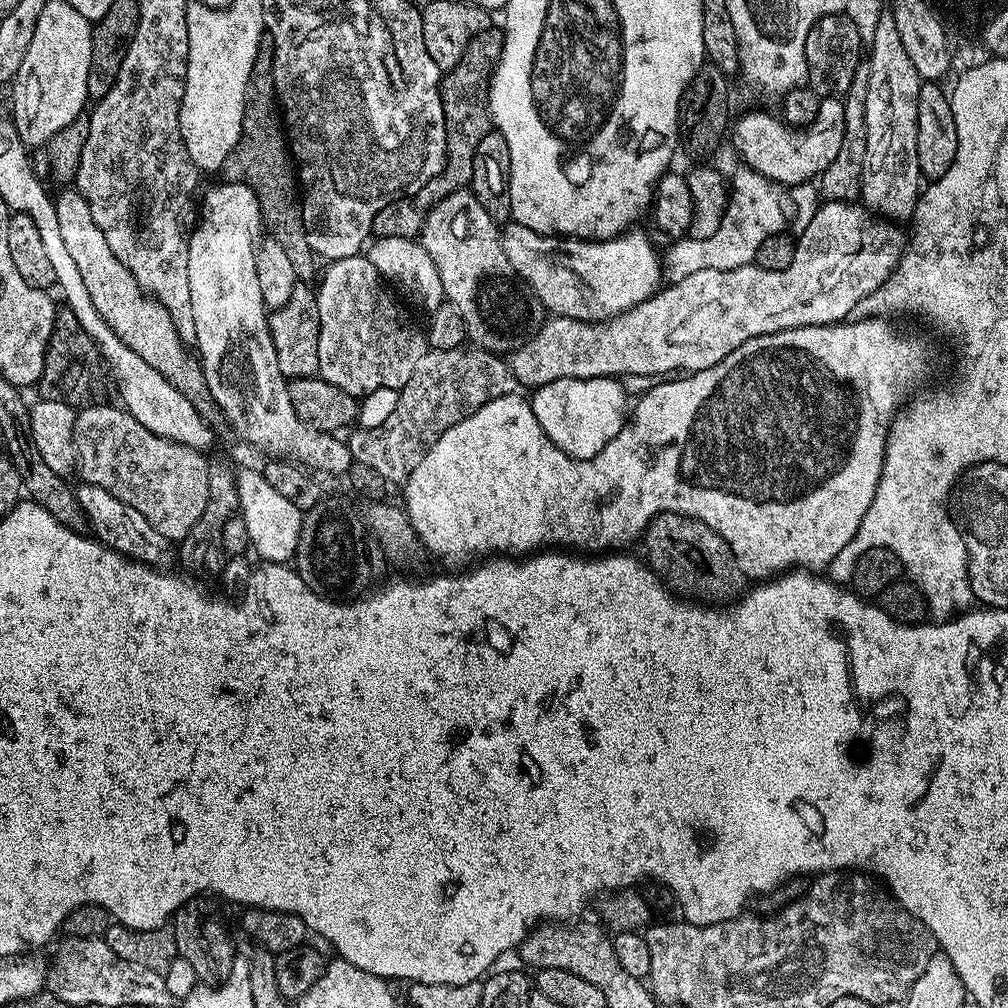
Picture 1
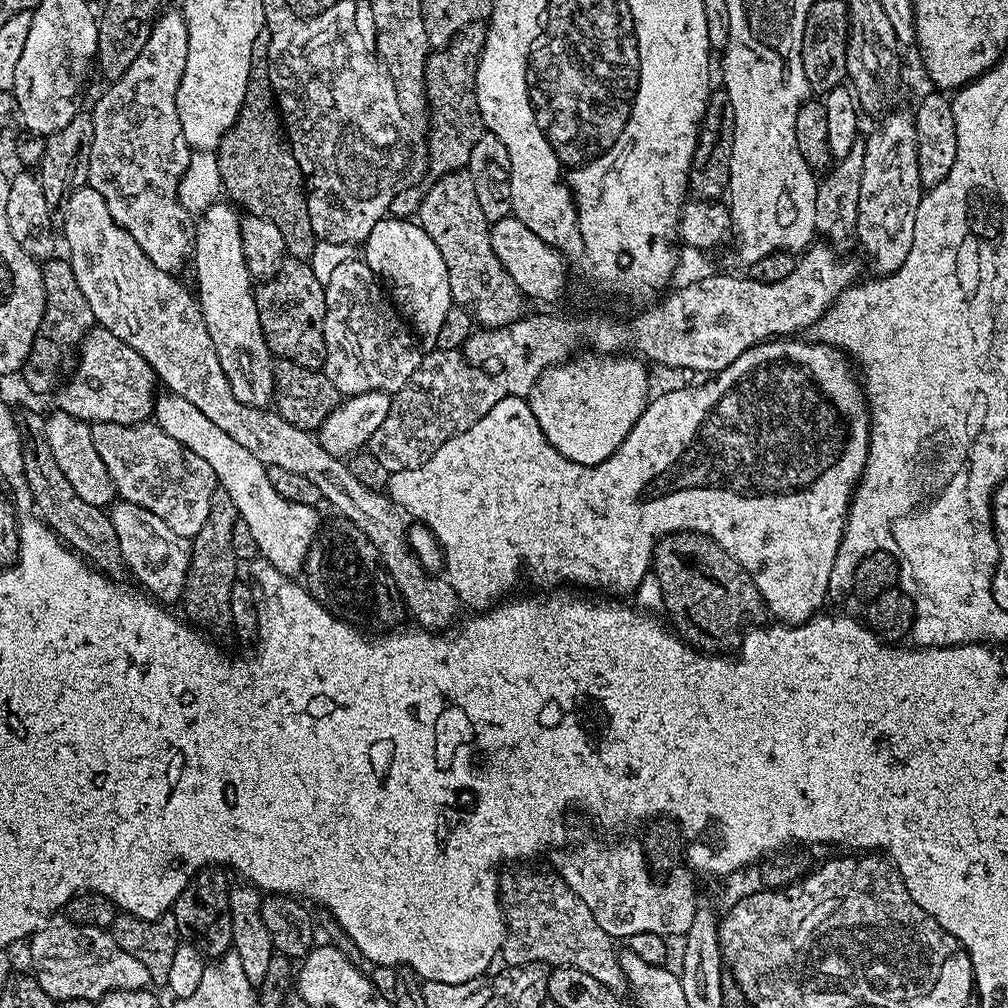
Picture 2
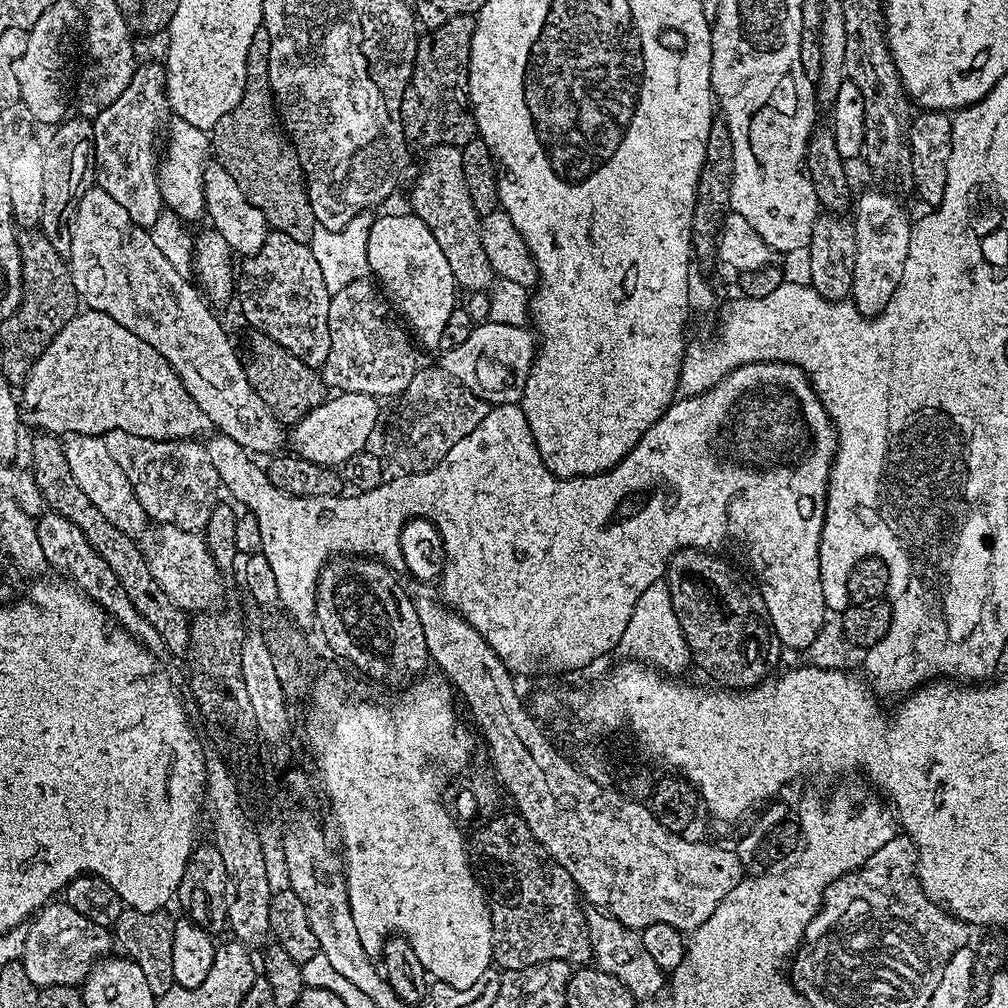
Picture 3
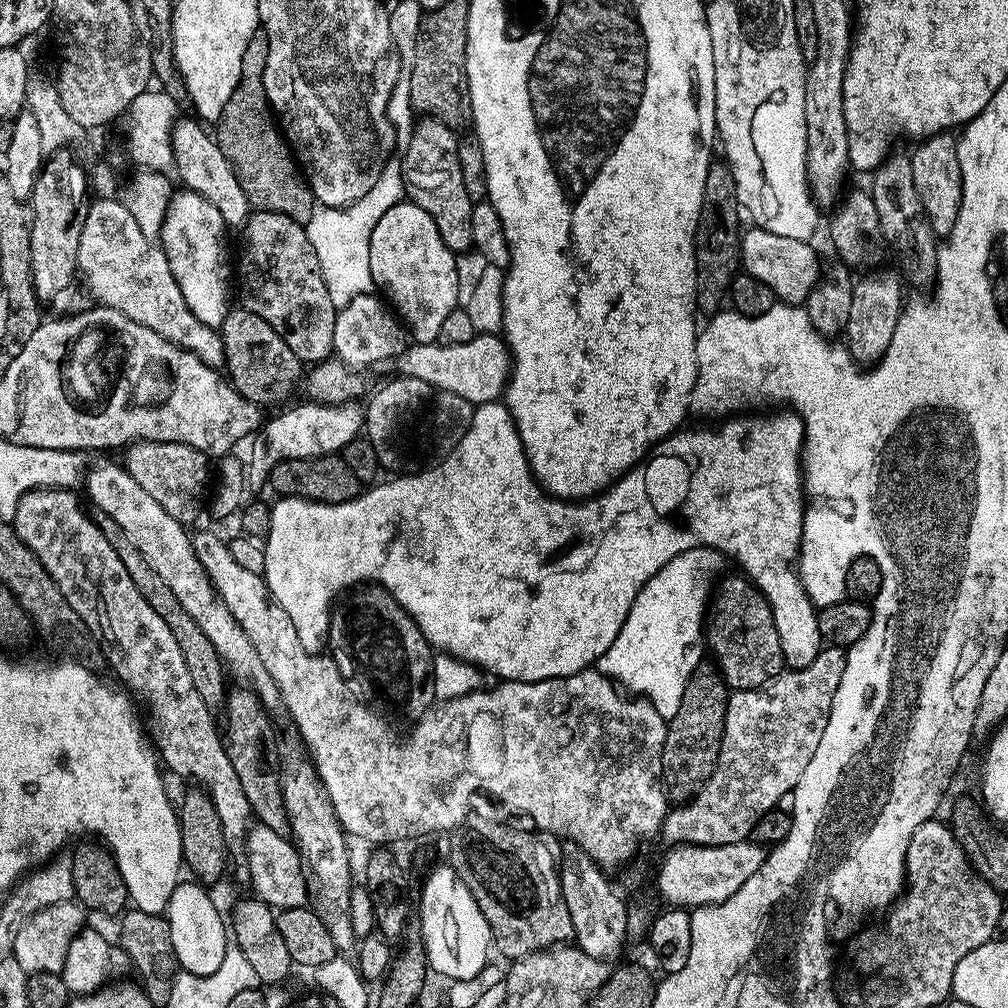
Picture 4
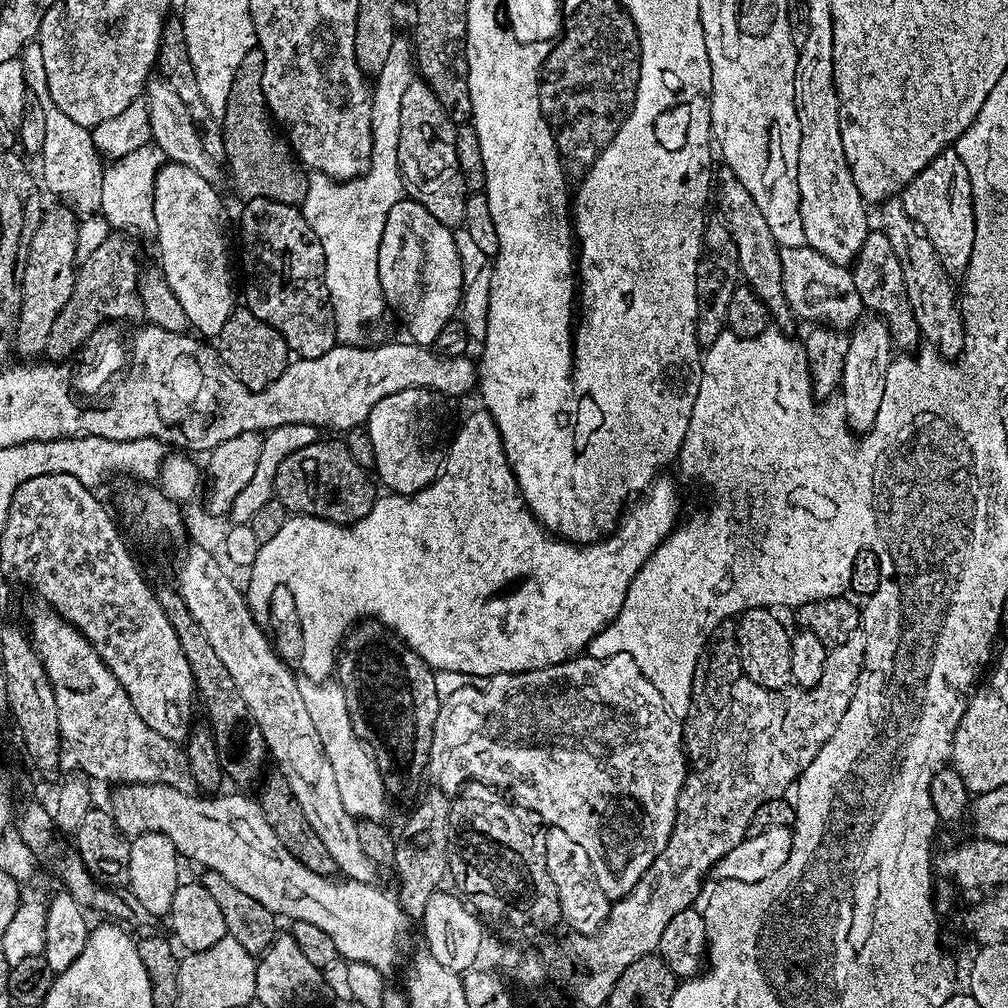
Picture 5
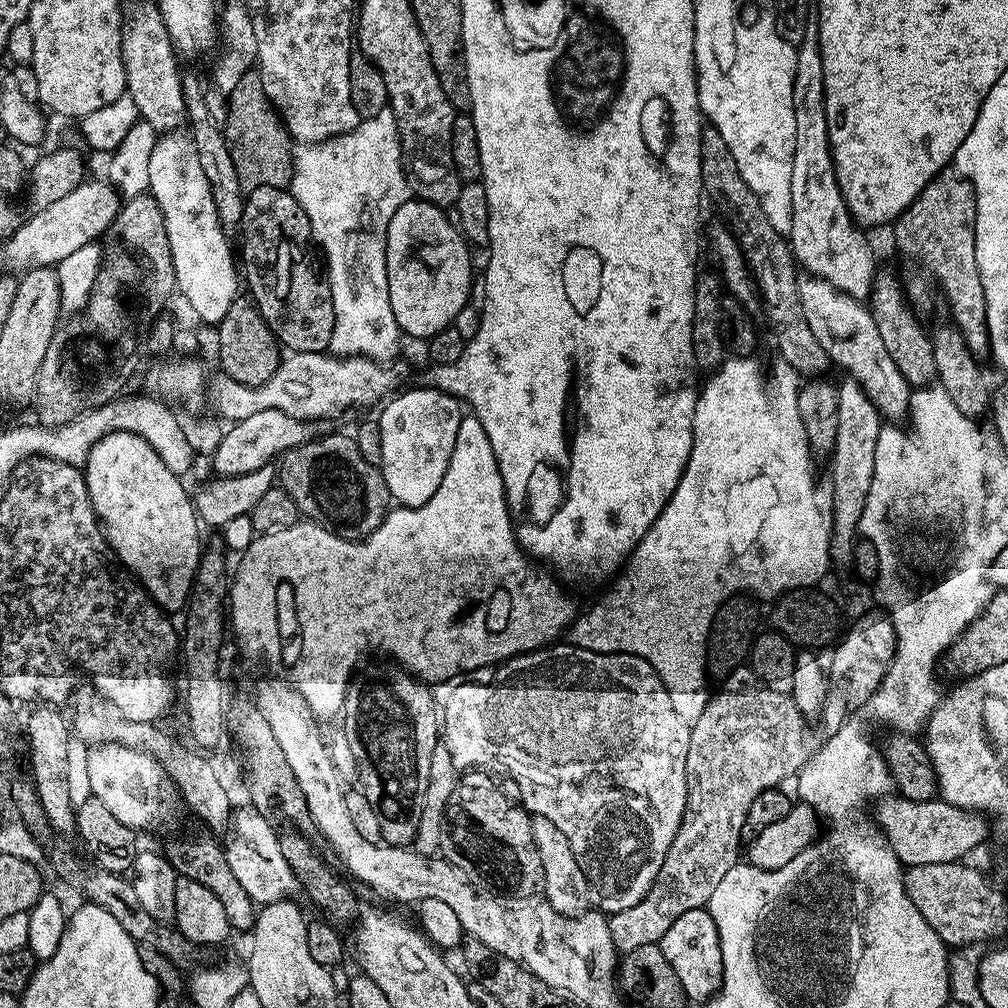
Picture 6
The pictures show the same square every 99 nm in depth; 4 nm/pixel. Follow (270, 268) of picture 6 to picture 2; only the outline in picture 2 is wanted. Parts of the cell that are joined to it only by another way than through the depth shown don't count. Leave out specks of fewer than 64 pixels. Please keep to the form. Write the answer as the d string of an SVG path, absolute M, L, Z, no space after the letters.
M295 258L285 259L276 275L271 280L257 283L254 291L258 318L262 322L262 334L273 357L298 362L298 366L323 369L326 354L326 294L324 285L318 282L311 263Z

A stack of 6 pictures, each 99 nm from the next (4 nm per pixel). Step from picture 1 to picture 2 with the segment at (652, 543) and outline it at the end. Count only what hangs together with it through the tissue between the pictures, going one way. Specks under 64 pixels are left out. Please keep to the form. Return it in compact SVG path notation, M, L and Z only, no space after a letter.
M672 532L660 537L652 552L651 571L655 575L657 586L662 590L663 611L668 612L672 619L671 627L685 644L690 644L697 650L708 654L728 650L732 639L734 644L741 633L763 621L760 619L766 616L764 599L758 586L754 586L748 571L737 560L730 558L730 554L726 554L726 550L722 550L722 546L718 546L718 542L714 542L711 536L703 536L697 532Z

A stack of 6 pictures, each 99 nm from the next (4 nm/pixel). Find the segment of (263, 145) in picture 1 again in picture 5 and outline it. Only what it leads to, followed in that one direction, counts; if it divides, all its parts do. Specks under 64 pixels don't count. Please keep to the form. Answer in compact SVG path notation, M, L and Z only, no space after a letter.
M254 50L242 58L234 86L230 86L230 99L226 101L226 114L222 121L226 142L226 172L232 175L232 184L245 201L270 198L274 202L300 206L306 198L309 173L297 160L292 145L268 111L266 94L262 90L263 73L264 55Z

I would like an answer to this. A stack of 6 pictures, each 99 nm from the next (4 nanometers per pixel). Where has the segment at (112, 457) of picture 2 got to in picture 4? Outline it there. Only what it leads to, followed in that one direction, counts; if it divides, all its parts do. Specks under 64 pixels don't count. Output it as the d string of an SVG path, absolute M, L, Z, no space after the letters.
M141 440L135 444L127 445L123 453L123 467L129 474L170 514L170 518L179 520L181 524L188 526L200 512L200 503L205 503L204 487L208 484L209 457L204 453L194 450L189 444L175 444L174 442L154 442L153 440Z

